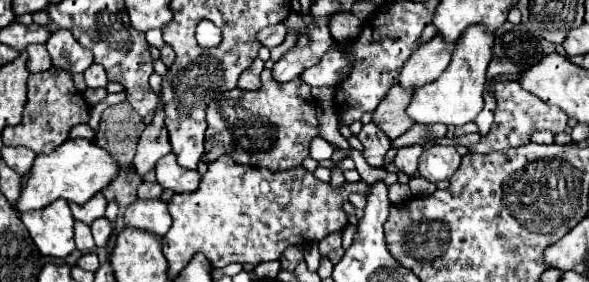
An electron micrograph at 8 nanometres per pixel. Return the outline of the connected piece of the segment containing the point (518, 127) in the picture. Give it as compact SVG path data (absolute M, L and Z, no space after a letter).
M512 79L496 83L496 103L498 105L494 111L494 123L490 127L490 143L480 141L476 145L470 145L468 147L470 153L492 153L492 151L504 151L510 147L520 147L520 145L530 141L530 135L534 131L550 129L554 133L562 133L568 125L568 117L566 117L566 113L562 113L562 109L546 105L544 101L534 97L532 93L524 91L520 87L520 83L512 81Z

